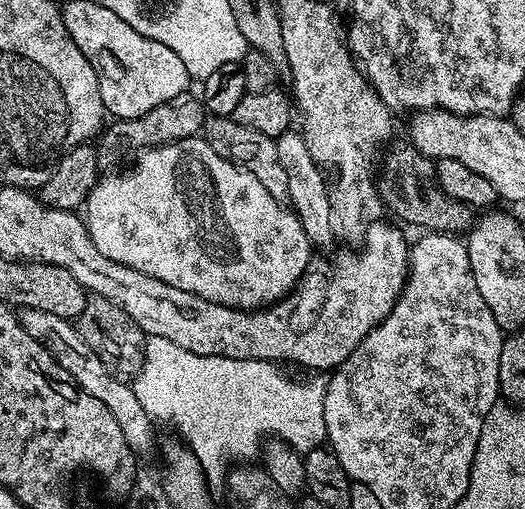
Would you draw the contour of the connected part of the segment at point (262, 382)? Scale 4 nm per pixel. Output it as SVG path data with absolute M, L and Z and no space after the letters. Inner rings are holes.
M147 337L144 347L144 363L132 379L136 397L144 411L155 422L163 421L179 433L187 449L196 455L200 467L211 482L223 480L232 463L250 463L259 456L264 439L285 441L299 451L317 449L326 441L324 423L324 395L326 381L321 376L310 375L307 381L297 381L285 373L285 368L272 361L256 359L228 359L192 355L184 347L176 347L169 339Z

